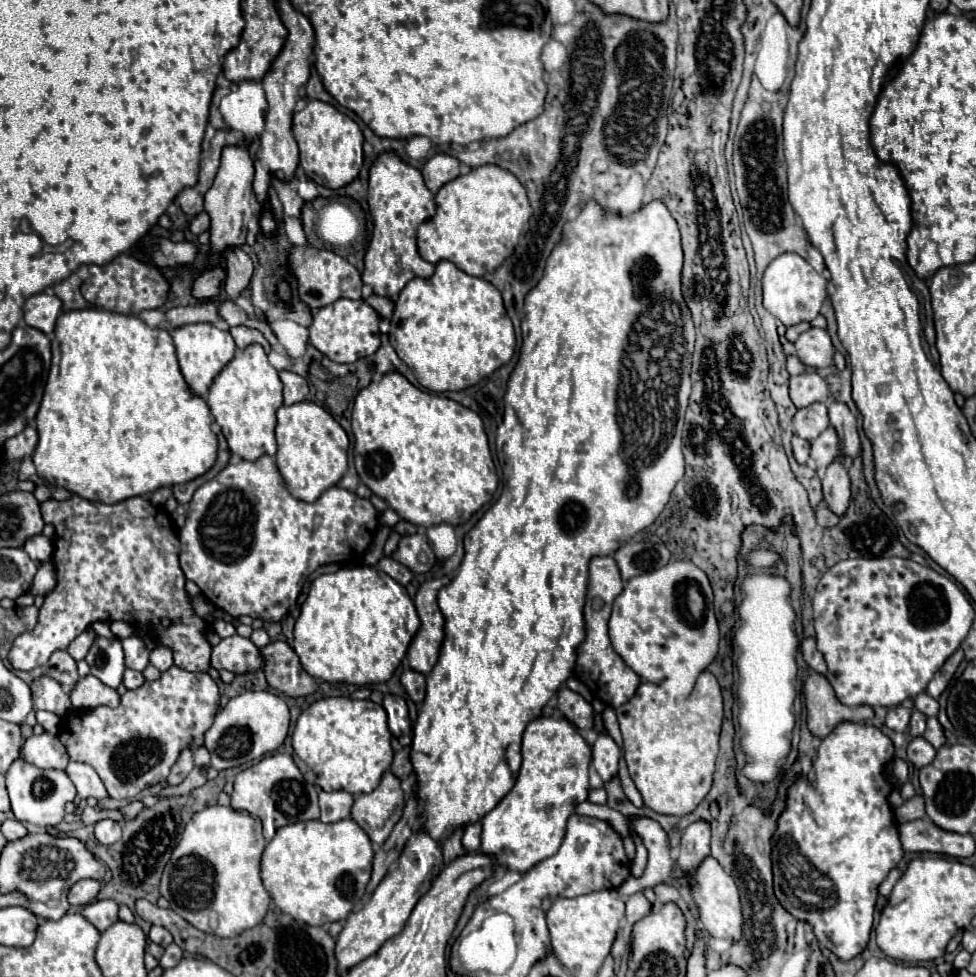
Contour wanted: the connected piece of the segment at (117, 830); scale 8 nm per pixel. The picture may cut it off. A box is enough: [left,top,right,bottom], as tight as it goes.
[95,819,121,845]

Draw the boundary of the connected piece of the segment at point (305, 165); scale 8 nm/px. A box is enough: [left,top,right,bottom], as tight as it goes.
[293,101,363,189]

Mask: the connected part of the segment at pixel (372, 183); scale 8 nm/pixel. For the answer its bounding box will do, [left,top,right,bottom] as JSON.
[363,153,435,299]

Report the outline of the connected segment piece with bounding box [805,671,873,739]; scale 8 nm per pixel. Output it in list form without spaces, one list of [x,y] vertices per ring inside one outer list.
[[[811,673],[805,679],[805,705],[807,705],[807,727],[817,737],[827,737],[841,721],[867,721],[873,717],[873,709],[867,705],[847,707],[839,703],[827,677]]]

